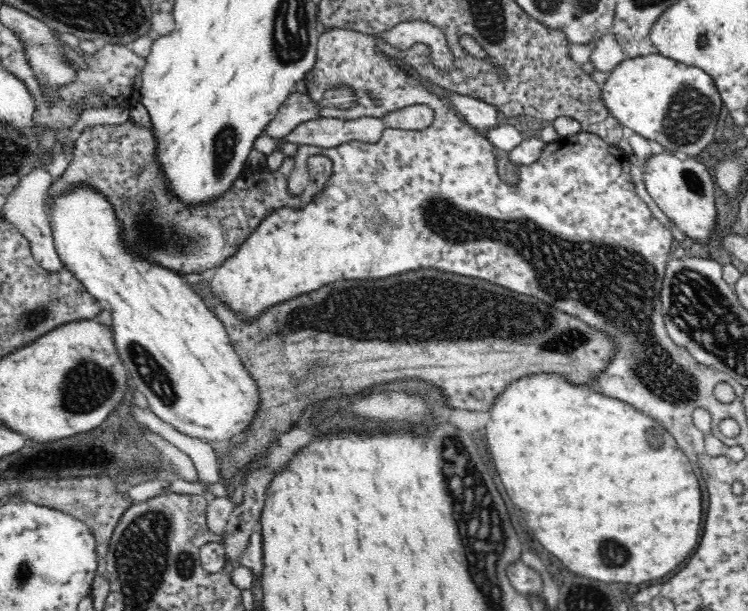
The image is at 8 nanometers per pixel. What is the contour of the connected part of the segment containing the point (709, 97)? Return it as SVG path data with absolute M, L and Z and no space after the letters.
M650 54L649 56L638 56L637 58L626 59L620 64L614 65L614 68L606 74L606 82L602 84L602 104L604 108L622 125L630 130L634 130L638 136L646 138L649 142L658 142L660 146L663 146L666 152L682 152L686 155L694 156L698 155L709 142L712 142L714 138L714 132L716 132L716 124L718 124L718 114L720 114L720 104L722 104L721 95L714 83L714 79L702 68L694 65L686 65L678 63L677 61L668 59L658 54Z

